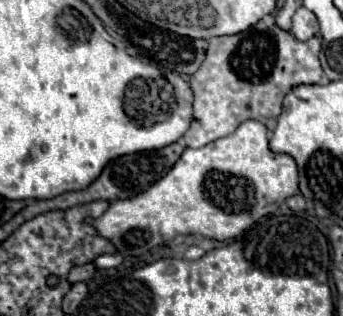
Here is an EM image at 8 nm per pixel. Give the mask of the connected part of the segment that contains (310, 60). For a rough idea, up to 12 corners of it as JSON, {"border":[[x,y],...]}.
{"border":[[263,20],[209,40],[183,140],[201,148],[277,118],[319,84],[323,38]]}

